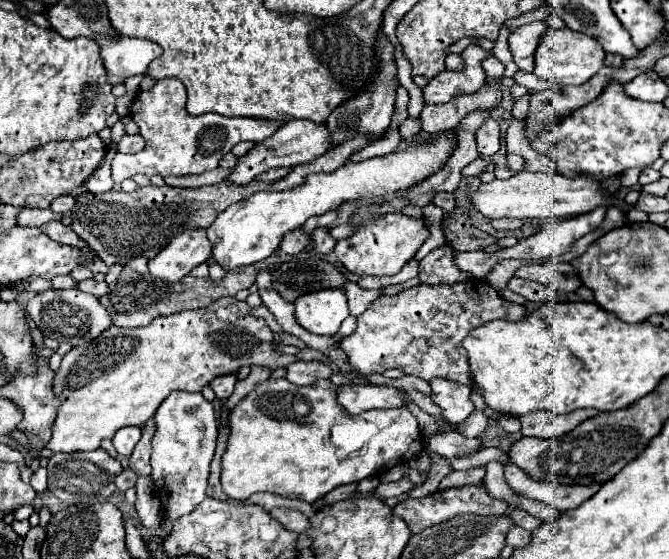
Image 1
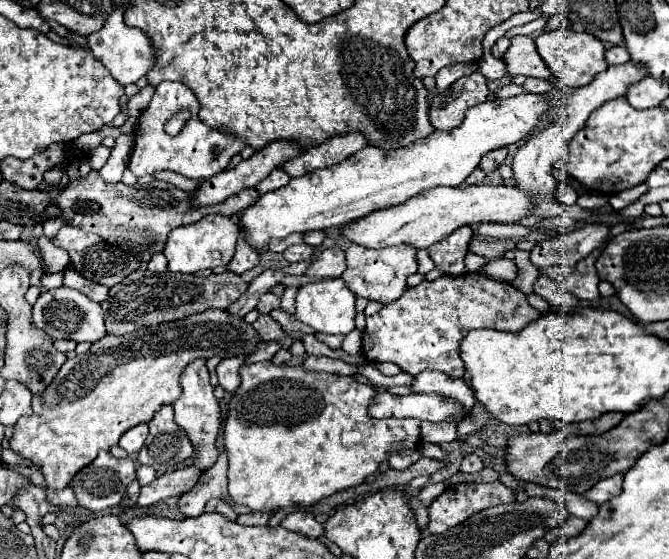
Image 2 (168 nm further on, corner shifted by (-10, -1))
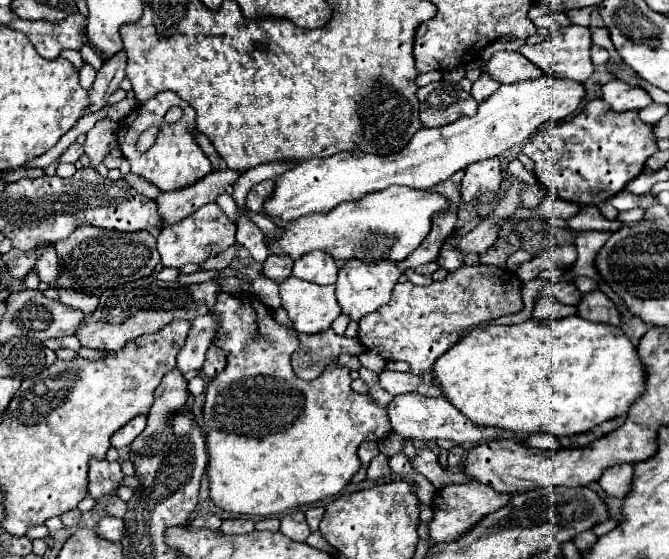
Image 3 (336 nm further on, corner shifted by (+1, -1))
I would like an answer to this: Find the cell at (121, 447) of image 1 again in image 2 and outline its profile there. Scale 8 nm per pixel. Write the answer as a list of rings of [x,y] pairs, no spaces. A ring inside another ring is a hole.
[[[137,425],[137,427],[129,429],[127,433],[123,433],[119,445],[131,455],[131,453],[137,453],[143,447],[145,437],[147,437],[147,425]]]

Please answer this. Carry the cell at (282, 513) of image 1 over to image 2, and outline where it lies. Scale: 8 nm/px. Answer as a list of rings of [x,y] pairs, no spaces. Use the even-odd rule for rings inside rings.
[[[295,511],[295,513],[289,513],[281,525],[285,529],[291,529],[291,531],[299,531],[311,539],[317,539],[319,535],[323,535],[323,525],[315,521],[315,515],[313,513],[303,513],[303,511]]]

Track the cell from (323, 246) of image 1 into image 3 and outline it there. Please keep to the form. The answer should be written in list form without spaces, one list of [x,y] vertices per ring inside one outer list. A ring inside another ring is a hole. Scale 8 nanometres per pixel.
[[[312,251],[304,255],[304,259],[298,259],[294,263],[292,275],[306,281],[320,283],[320,285],[334,285],[338,277],[338,267],[332,255],[324,251]]]

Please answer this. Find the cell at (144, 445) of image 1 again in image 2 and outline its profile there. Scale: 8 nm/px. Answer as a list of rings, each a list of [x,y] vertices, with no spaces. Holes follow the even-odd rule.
[[[161,407],[149,421],[149,435],[147,443],[139,451],[139,463],[165,471],[191,455],[193,447],[189,439],[183,435],[183,431],[179,431],[179,427],[175,427],[173,407]]]

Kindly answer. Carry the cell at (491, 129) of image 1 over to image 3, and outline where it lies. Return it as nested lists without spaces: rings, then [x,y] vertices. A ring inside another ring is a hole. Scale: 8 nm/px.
[[[492,157],[484,163],[472,163],[466,167],[466,175],[460,187],[460,199],[464,205],[486,205],[492,203],[502,183],[500,159]]]

